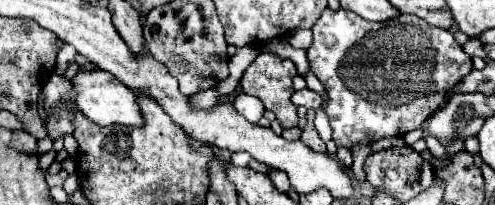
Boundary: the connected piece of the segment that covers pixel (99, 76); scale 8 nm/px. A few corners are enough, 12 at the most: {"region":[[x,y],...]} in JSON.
{"region":[[111,72],[71,80],[83,114],[99,126],[143,126],[135,94]]}

